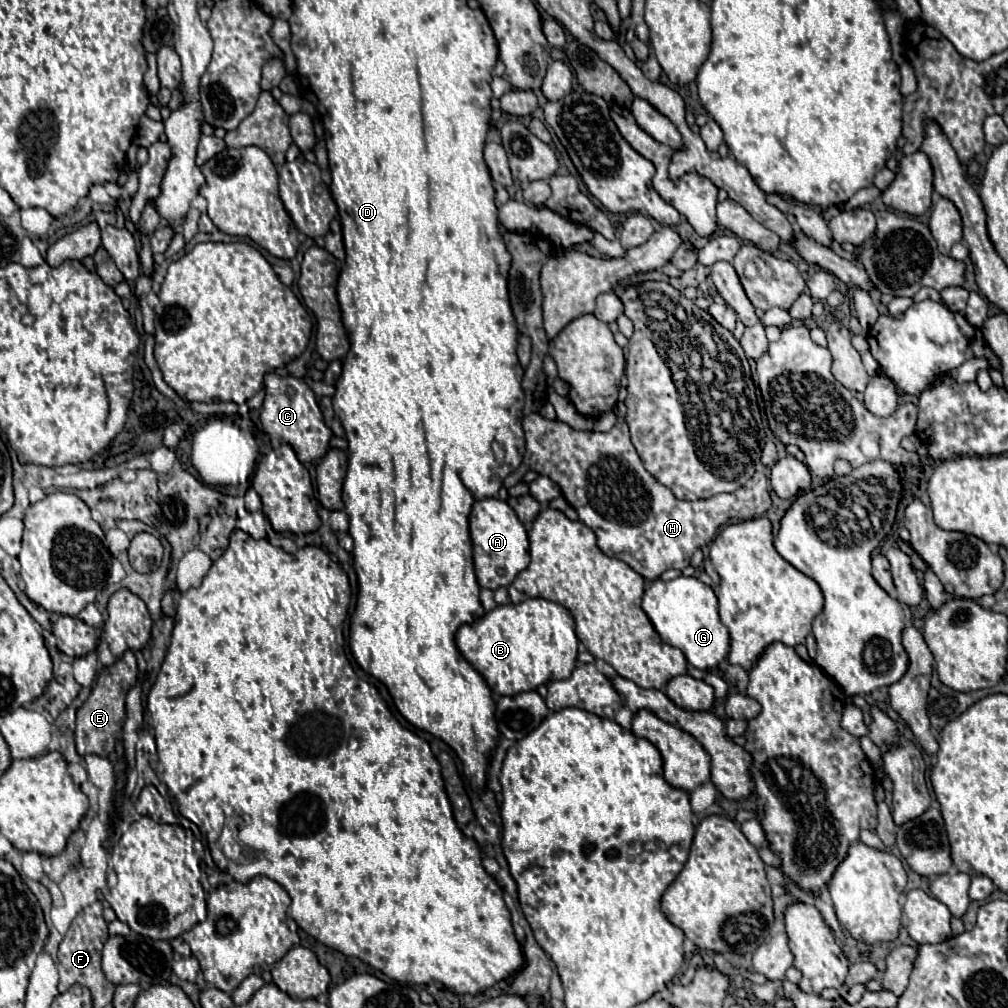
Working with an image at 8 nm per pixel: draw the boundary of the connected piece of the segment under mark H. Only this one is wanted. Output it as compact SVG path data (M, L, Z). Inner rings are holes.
M539 413L523 419L527 451L523 469L537 471L553 479L567 503L577 511L579 521L597 535L599 549L615 559L625 561L647 581L659 579L667 569L685 569L695 549L709 545L721 525L729 519L761 517L771 507L765 473L757 471L735 493L715 495L701 501L679 501L657 483L643 467L625 421L617 421L609 433L575 431L561 421L549 421Z

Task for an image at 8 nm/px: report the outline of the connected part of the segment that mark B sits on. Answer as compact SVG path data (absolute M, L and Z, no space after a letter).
M547 599L497 605L477 623L461 625L455 635L461 655L483 675L493 693L517 695L555 679L569 679L577 663L577 633L571 613Z

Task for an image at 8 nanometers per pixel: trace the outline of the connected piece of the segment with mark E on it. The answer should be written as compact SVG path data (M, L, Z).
M127 651L115 665L105 667L99 675L97 685L93 687L89 699L77 711L77 729L75 729L75 743L79 755L103 755L109 757L115 751L117 739L121 739L121 723L125 719L125 697L131 685L137 681L137 659L131 651Z

